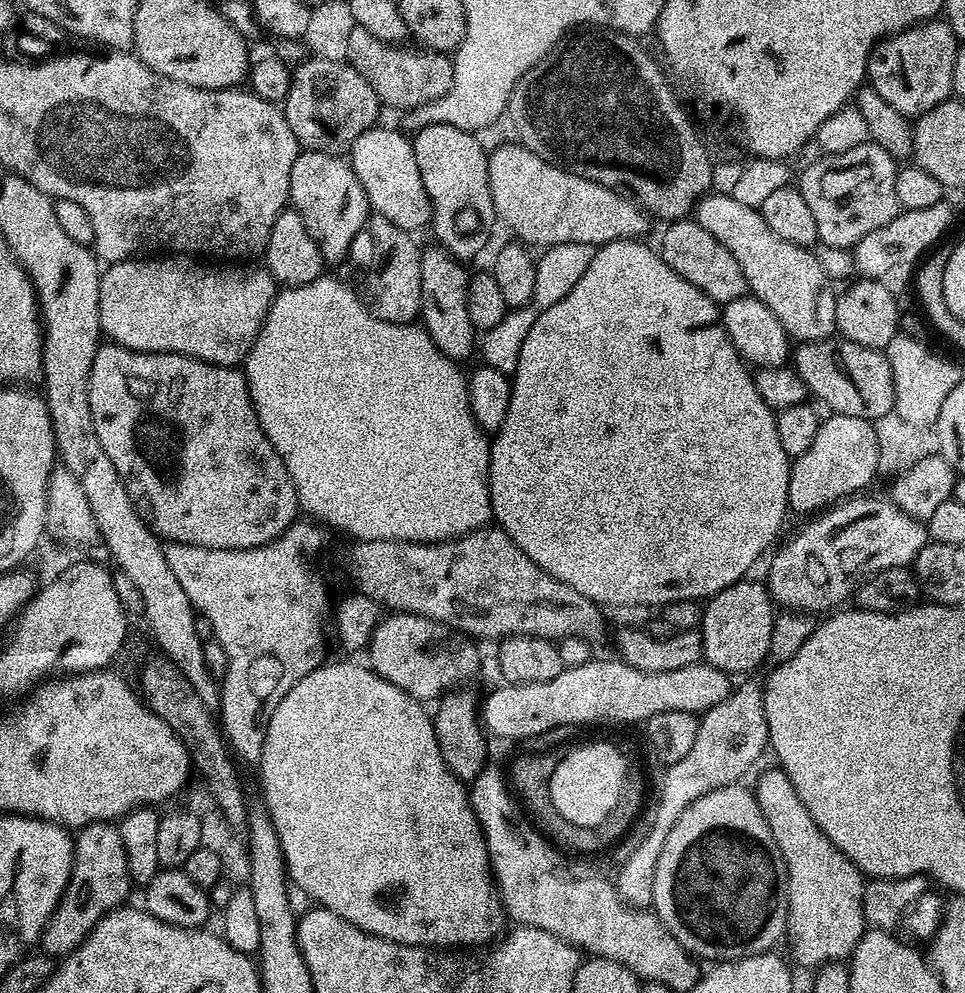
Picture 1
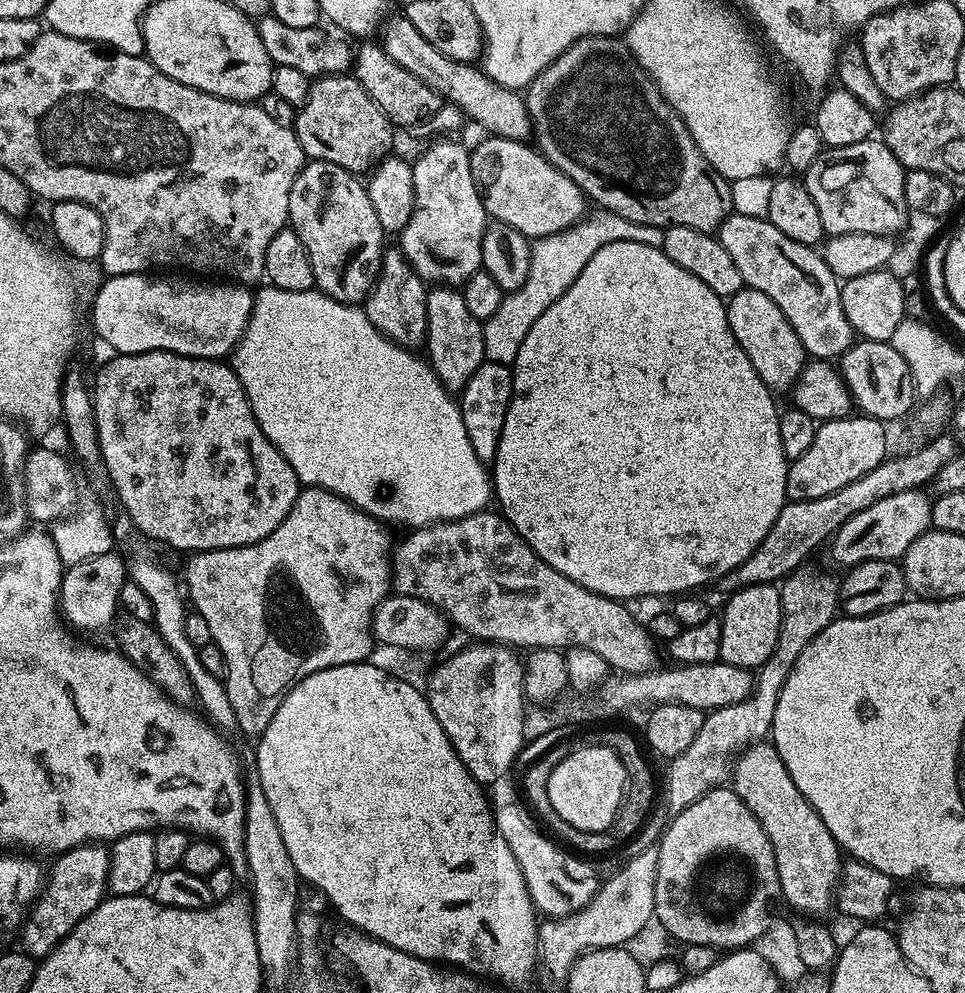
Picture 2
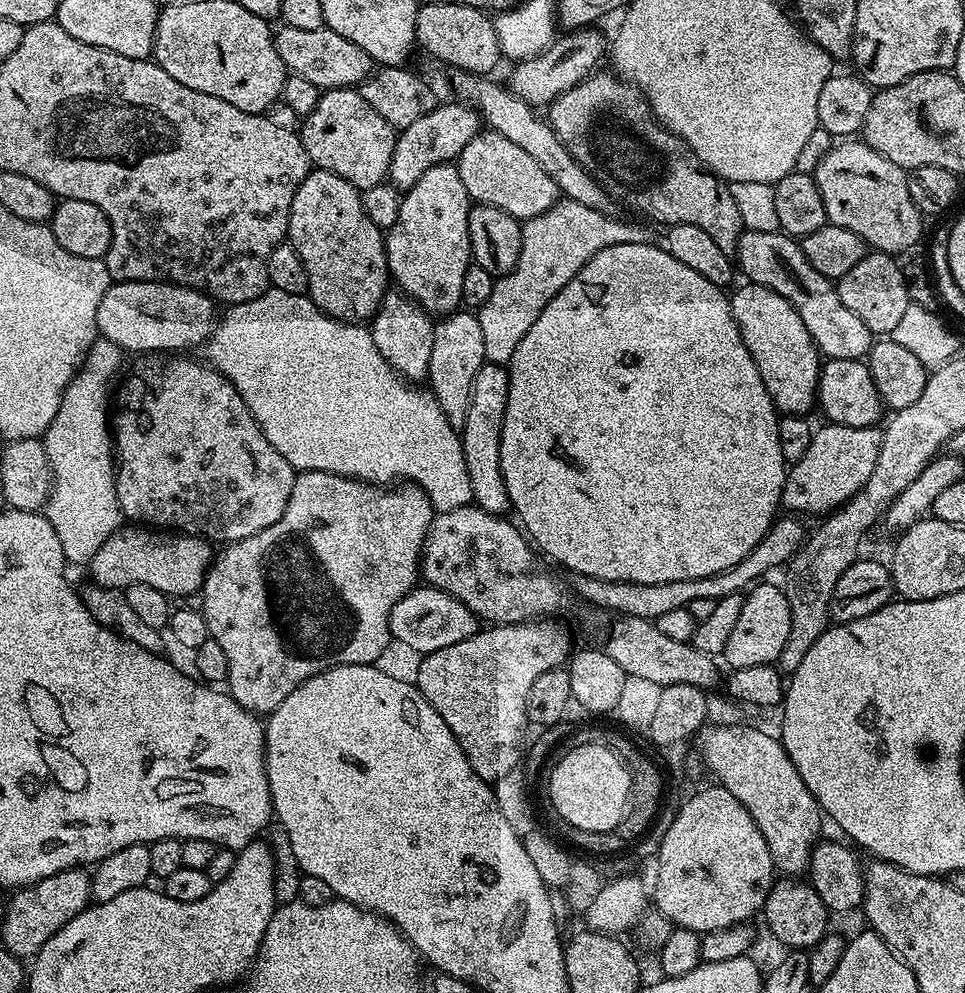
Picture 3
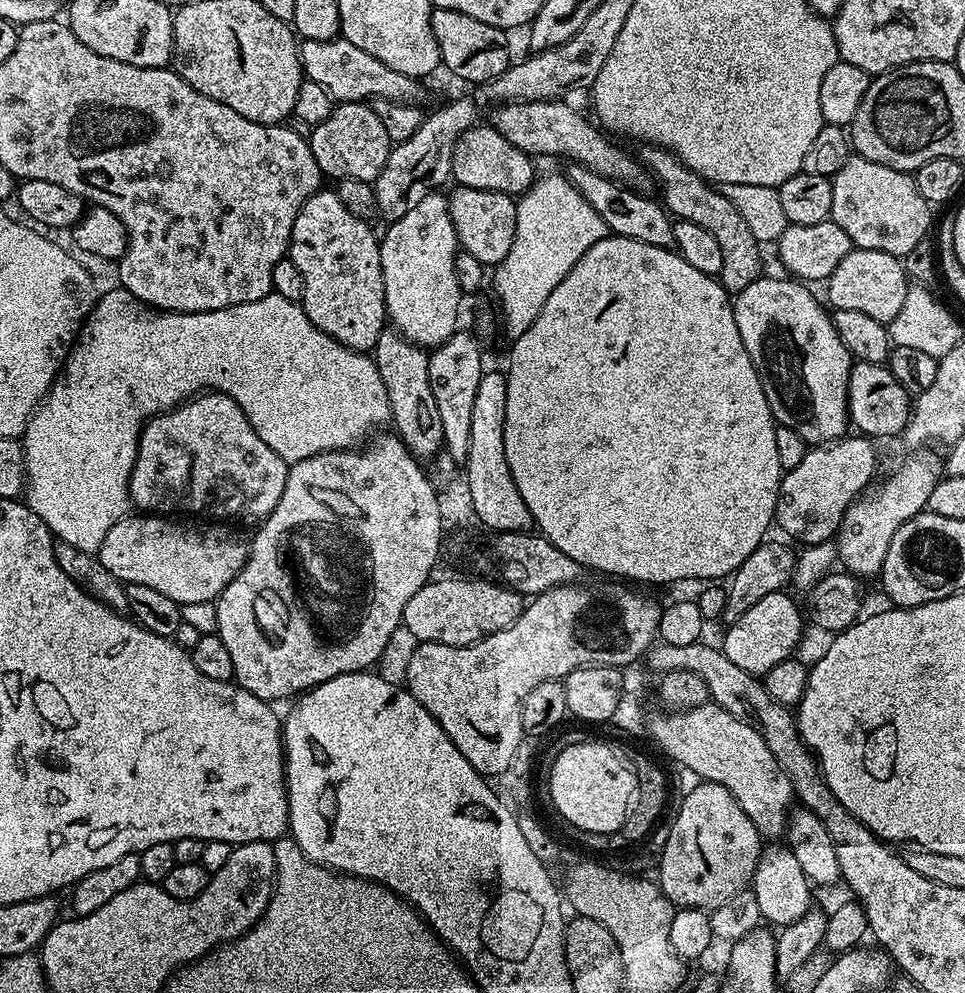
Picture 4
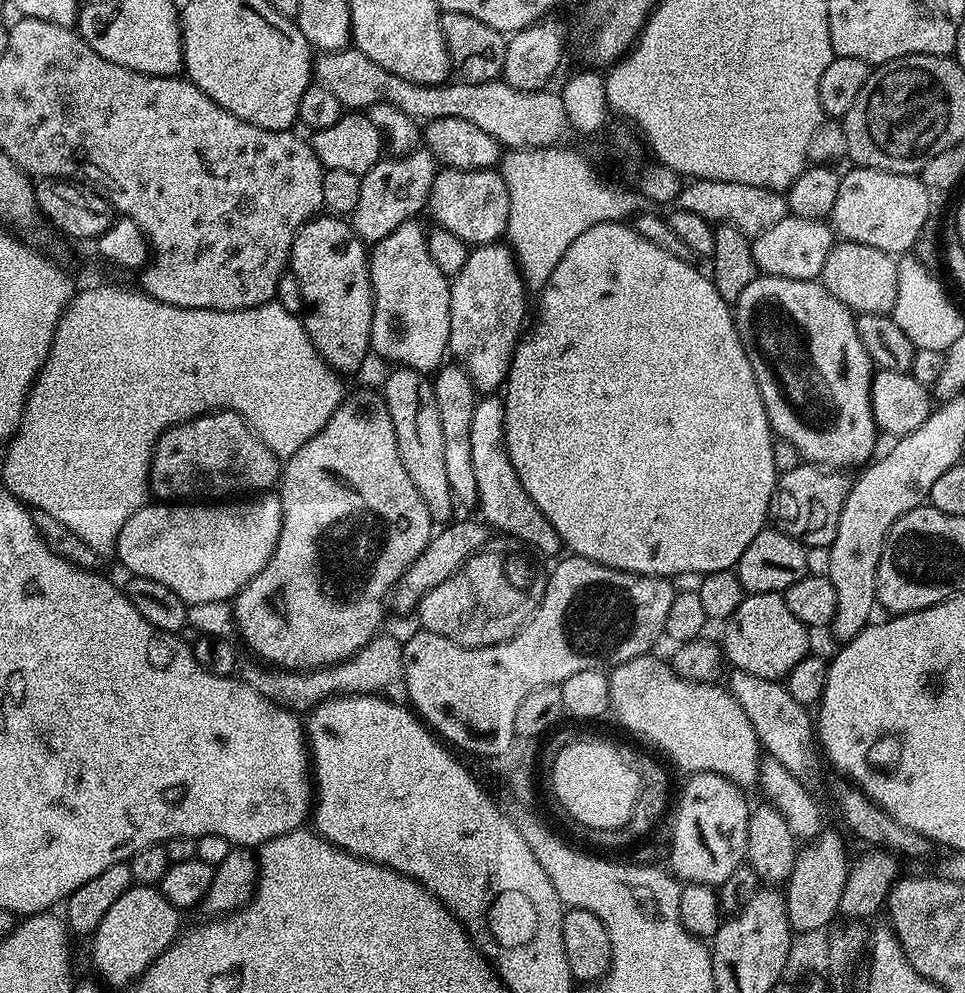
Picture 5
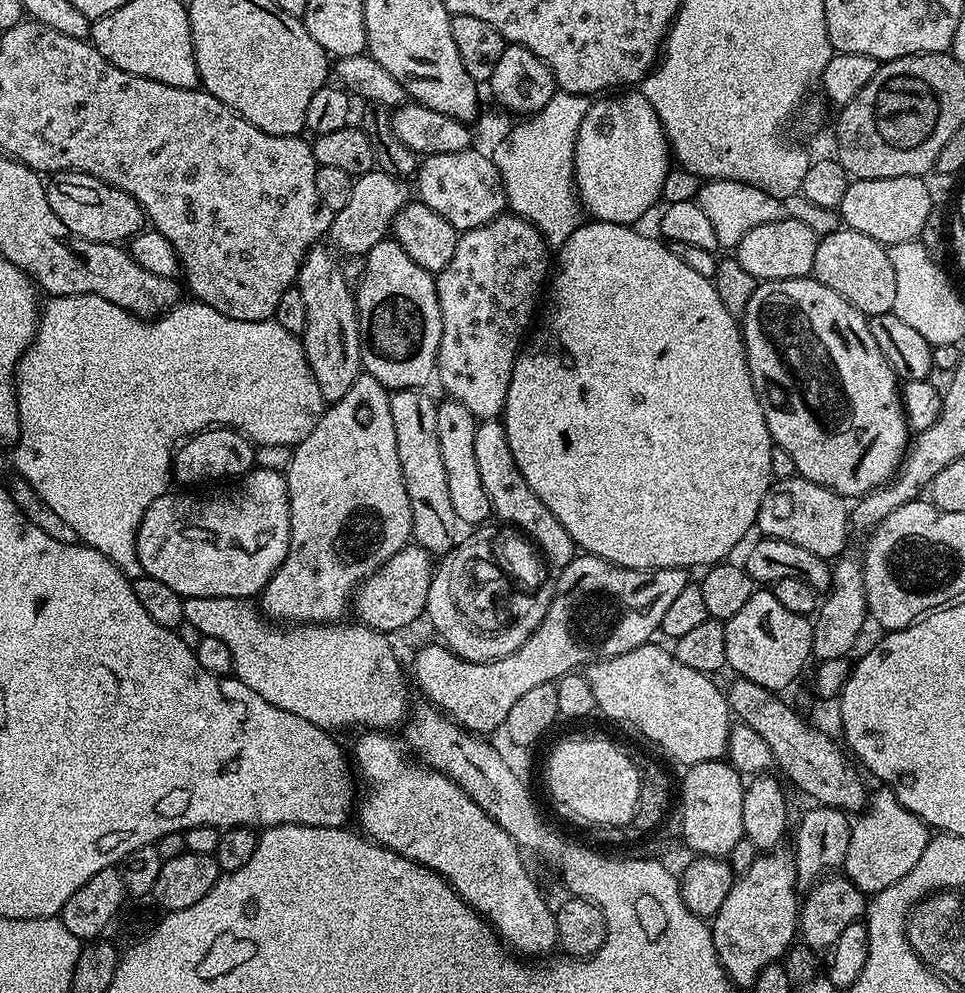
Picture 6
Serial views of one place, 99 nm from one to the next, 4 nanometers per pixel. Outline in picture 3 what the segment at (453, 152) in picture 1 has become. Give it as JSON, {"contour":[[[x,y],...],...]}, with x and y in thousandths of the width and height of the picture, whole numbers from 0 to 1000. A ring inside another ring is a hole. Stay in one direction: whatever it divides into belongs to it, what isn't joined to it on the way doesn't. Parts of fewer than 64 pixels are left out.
{"contour":[[[472,164],[455,165],[427,189],[418,194],[412,211],[412,224],[400,234],[400,253],[402,255],[402,272],[409,289],[419,297],[427,299],[445,316],[463,316],[478,309],[481,300],[481,281],[486,266],[490,265],[487,248],[487,216],[490,206],[483,195],[483,187],[479,187],[479,179],[475,175]]]}

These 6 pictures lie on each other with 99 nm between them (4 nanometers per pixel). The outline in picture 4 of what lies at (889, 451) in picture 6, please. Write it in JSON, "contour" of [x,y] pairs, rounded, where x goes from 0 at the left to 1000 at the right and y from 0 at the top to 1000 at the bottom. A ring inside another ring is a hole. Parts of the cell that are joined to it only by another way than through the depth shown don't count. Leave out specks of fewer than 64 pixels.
{"contour":[[[792,276],[789,277],[787,282],[777,284],[777,288],[773,288],[773,292],[762,295],[761,301],[759,302],[761,324],[765,324],[765,336],[769,336],[769,348],[773,348],[773,356],[777,356],[777,365],[781,365],[781,373],[790,385],[790,393],[794,397],[794,405],[798,405],[798,413],[805,427],[819,429],[819,433],[831,437],[831,441],[838,449],[858,447],[862,443],[870,442],[881,431],[881,424],[879,422],[879,382],[881,381],[881,373],[885,366],[885,360],[877,352],[877,348],[864,328],[859,311],[855,309],[853,305],[850,307],[849,304],[846,303],[845,296],[837,291],[840,289],[838,289],[836,285],[824,280],[812,281],[817,282],[807,282],[804,278]]]}

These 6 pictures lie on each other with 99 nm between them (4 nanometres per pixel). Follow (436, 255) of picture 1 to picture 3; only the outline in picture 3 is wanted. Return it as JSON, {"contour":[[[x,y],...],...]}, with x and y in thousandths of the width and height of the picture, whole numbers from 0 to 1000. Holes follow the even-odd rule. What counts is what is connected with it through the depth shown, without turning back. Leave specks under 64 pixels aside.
{"contour":[[[489,312],[463,315],[460,323],[452,326],[450,352],[446,352],[446,373],[441,384],[448,400],[458,409],[458,417],[475,433],[483,425],[483,413],[487,413],[487,397],[491,393],[491,381],[502,368],[504,348],[499,348],[499,328],[496,317]]]}

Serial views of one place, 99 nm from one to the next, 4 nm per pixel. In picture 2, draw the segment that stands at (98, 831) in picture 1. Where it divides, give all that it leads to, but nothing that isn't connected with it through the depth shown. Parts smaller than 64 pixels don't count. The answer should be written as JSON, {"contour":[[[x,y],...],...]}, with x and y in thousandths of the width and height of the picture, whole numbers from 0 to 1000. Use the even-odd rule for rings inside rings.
{"contour":[[[92,848],[80,854],[74,854],[70,858],[61,859],[55,865],[58,867],[54,870],[54,879],[51,882],[49,879],[48,889],[42,893],[37,909],[29,915],[29,921],[26,922],[23,932],[23,947],[25,943],[23,955],[30,963],[34,965],[50,963],[62,952],[64,945],[68,945],[68,941],[73,941],[73,937],[77,937],[77,933],[81,928],[85,928],[85,924],[89,924],[89,920],[93,920],[109,906],[112,898],[112,877],[114,876],[112,859],[113,855],[107,849]]]}

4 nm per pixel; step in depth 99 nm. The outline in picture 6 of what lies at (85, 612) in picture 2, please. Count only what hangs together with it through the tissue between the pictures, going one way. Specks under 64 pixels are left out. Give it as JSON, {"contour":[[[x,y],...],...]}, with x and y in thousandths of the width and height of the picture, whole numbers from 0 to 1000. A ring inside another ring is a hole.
{"contour":[[[265,469],[248,480],[245,489],[241,495],[232,495],[229,499],[185,499],[181,493],[175,493],[160,502],[151,518],[147,518],[141,539],[146,577],[172,586],[176,594],[192,602],[268,601],[278,583],[292,570],[301,550],[298,484],[293,474]]]}

